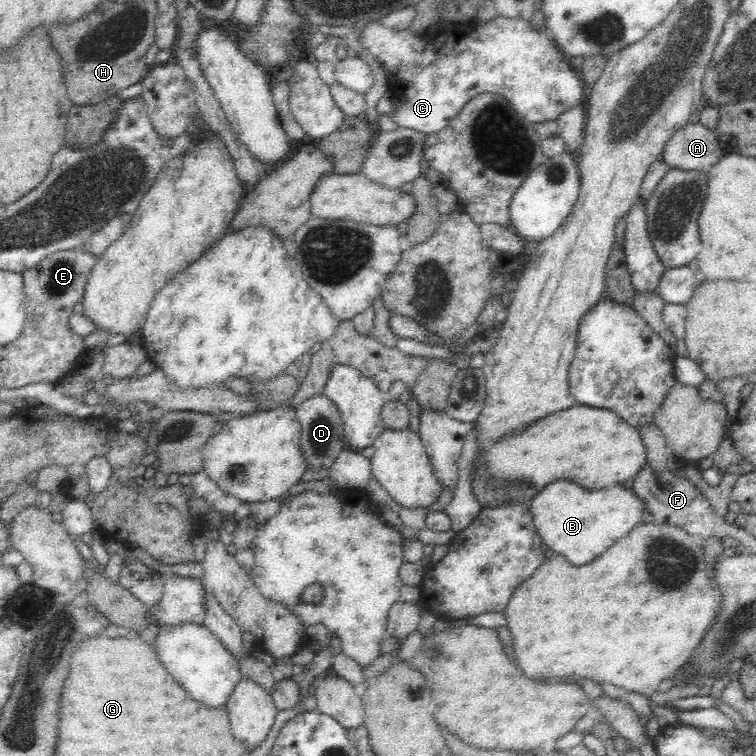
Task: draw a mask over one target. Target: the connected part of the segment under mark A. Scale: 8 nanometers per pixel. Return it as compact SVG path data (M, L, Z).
M688 123L678 129L664 148L662 158L668 170L680 169L682 171L704 171L705 173L724 157L722 154L722 142L716 132L700 123Z

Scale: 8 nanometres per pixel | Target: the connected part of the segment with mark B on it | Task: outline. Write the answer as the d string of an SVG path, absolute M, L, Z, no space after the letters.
M556 480L538 496L534 496L529 511L542 543L556 555L564 555L572 566L582 566L598 558L602 552L636 528L644 514L644 503L628 485L608 486L595 491L568 482Z

